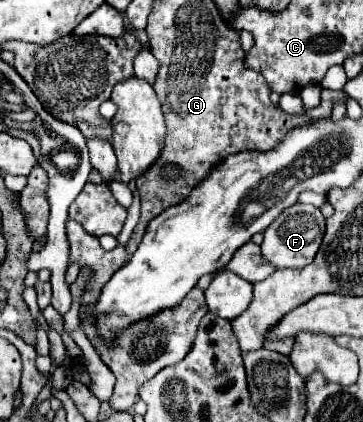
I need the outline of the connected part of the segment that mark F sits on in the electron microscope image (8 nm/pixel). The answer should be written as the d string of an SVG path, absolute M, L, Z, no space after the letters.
M297 203L285 209L285 213L281 213L281 217L277 217L277 221L273 221L273 225L269 225L269 229L263 231L265 239L261 243L261 253L265 261L269 261L269 265L273 265L275 269L287 269L287 267L301 269L313 261L323 241L323 233L325 233L325 217L321 215L321 211L313 205Z

